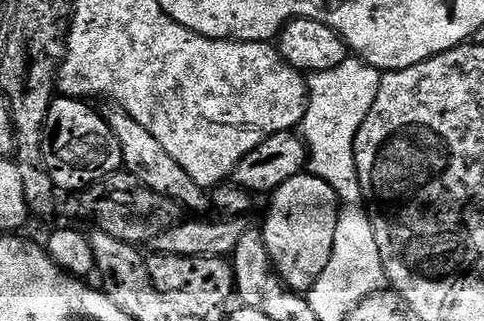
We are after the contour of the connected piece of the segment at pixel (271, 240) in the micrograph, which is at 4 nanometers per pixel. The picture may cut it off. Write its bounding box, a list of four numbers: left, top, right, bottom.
[260,171,340,295]

